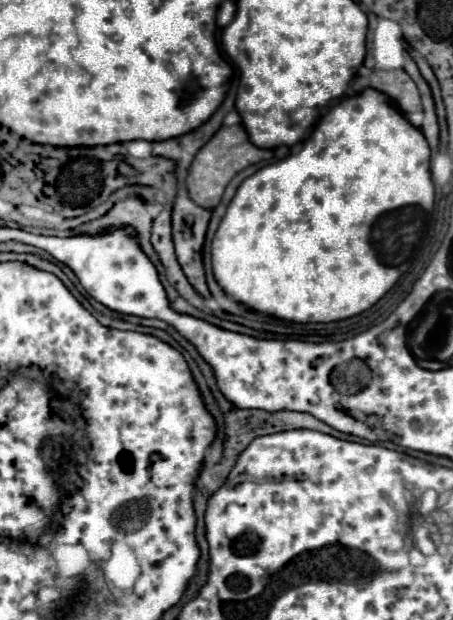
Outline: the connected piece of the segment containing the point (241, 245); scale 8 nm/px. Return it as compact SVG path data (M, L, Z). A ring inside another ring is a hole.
M366 89L364 93L356 97L346 97L338 105L334 105L322 117L322 121L318 123L318 127L314 129L312 137L308 139L302 151L262 167L238 187L212 241L214 279L218 281L218 285L226 295L250 307L256 313L272 315L276 319L286 319L292 323L342 321L370 309L392 285L396 284L400 275L408 271L414 247L420 241L420 235L424 231L424 225L432 207L434 207L434 185L430 179L430 147L426 137L422 135L420 129L410 125L396 107L392 107L388 97L382 97L382 93L378 93L376 89Z

